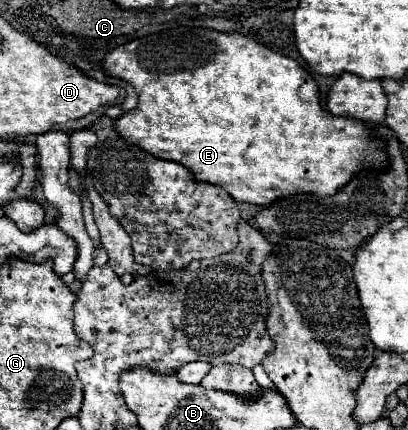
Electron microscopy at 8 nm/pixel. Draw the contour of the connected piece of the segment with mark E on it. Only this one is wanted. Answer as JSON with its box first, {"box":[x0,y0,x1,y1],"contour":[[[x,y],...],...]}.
{"box":[103,28,387,206],"contour":[[[175,28],[175,30],[169,30],[169,32],[149,34],[149,36],[143,36],[143,38],[137,38],[133,42],[125,44],[125,46],[113,48],[105,56],[103,68],[109,76],[115,76],[115,78],[121,78],[121,80],[129,82],[139,96],[137,106],[133,110],[125,112],[123,116],[119,116],[113,122],[115,130],[127,142],[139,146],[141,150],[145,150],[145,152],[149,152],[157,158],[173,160],[173,162],[183,164],[185,168],[189,168],[195,174],[195,178],[199,182],[209,182],[209,184],[225,188],[237,202],[267,206],[269,202],[273,202],[277,198],[297,194],[297,192],[317,194],[317,196],[333,196],[341,186],[345,186],[357,174],[357,170],[385,168],[387,166],[387,158],[385,158],[385,152],[383,152],[383,142],[377,140],[373,134],[369,134],[369,130],[363,122],[349,120],[349,118],[337,118],[337,116],[331,116],[325,108],[321,108],[317,82],[311,78],[311,74],[305,68],[301,68],[295,60],[291,60],[283,54],[277,54],[277,52],[265,48],[263,44],[255,42],[253,38],[243,36],[243,34],[237,34],[237,32],[225,34],[225,32],[217,32],[217,30],[209,30],[209,28]]]}

